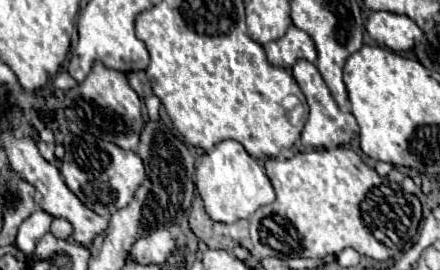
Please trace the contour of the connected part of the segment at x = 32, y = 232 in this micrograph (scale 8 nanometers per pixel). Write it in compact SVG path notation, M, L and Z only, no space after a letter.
M42 209L34 211L18 229L18 235L16 235L18 249L24 253L34 253L36 243L50 231L50 221L52 217L46 211Z

